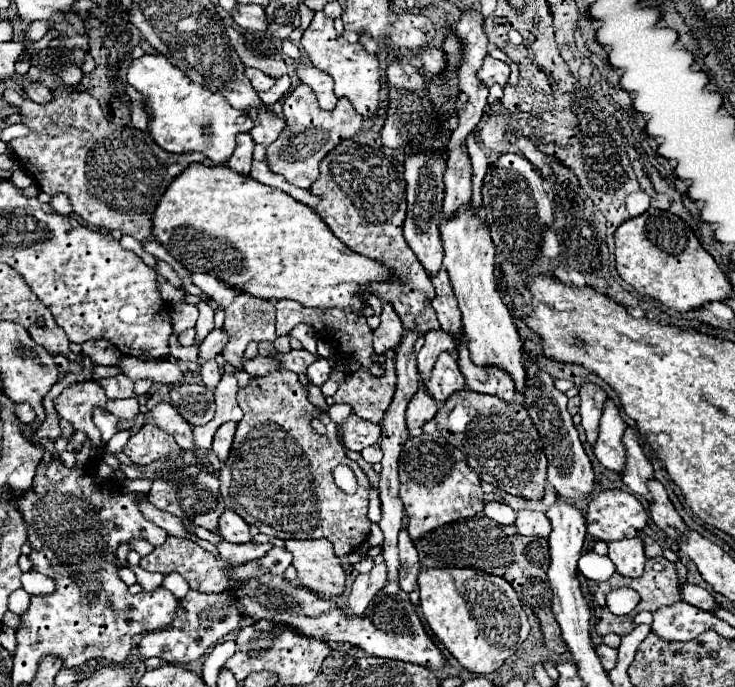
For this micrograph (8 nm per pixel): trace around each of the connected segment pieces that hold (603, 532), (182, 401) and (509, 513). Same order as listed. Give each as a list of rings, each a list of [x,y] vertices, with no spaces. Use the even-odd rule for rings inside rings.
[[[608,489],[594,493],[586,509],[588,535],[602,541],[636,537],[648,521],[644,505],[626,491]]]
[[[176,385],[170,389],[170,403],[190,425],[206,425],[214,417],[214,395],[206,385]]]
[[[488,501],[484,505],[484,515],[502,525],[512,525],[516,519],[516,511],[506,503],[498,503],[498,501]]]

